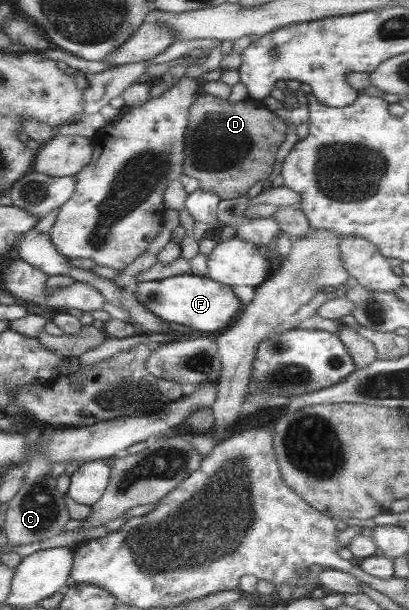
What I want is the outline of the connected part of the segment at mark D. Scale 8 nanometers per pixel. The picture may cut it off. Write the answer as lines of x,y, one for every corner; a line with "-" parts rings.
200,94
188,107
188,120
183,139
182,173
198,181
198,189
211,192
218,200
230,200
245,194
255,182
266,179
274,164
274,155
285,138
285,124
272,110
259,101
242,100
229,104
224,99

